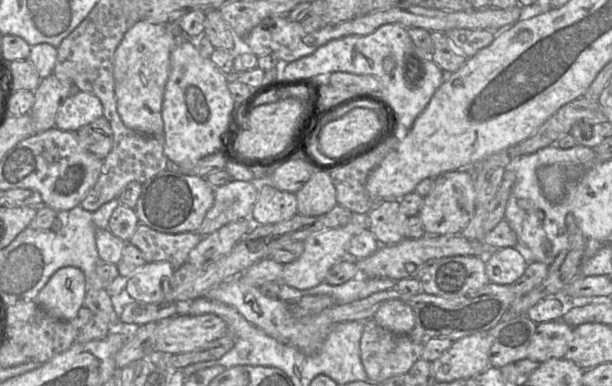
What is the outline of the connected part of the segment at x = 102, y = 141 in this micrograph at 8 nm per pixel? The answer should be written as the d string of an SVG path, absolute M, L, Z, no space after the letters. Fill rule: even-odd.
M100 117L75 132L78 143L86 151L102 160L109 154L113 143L113 132L109 121Z

